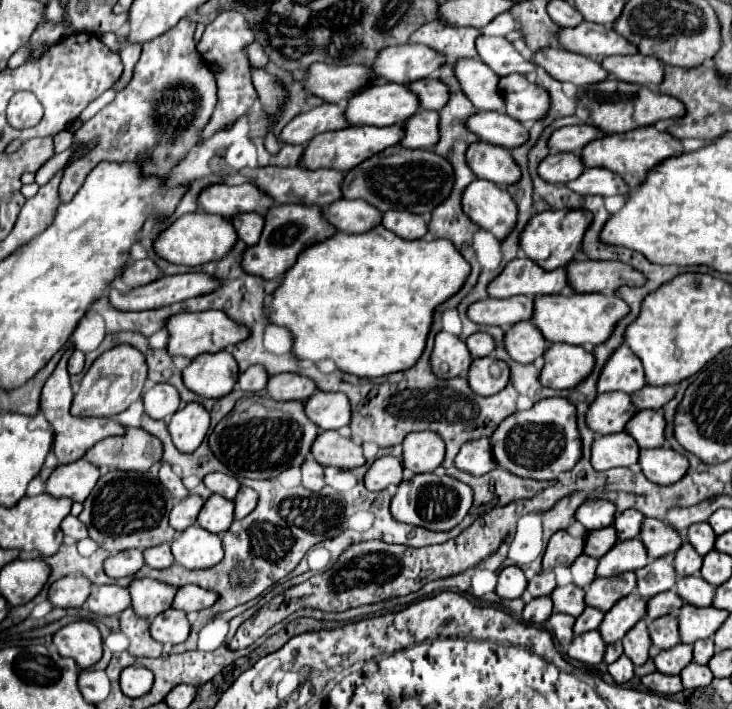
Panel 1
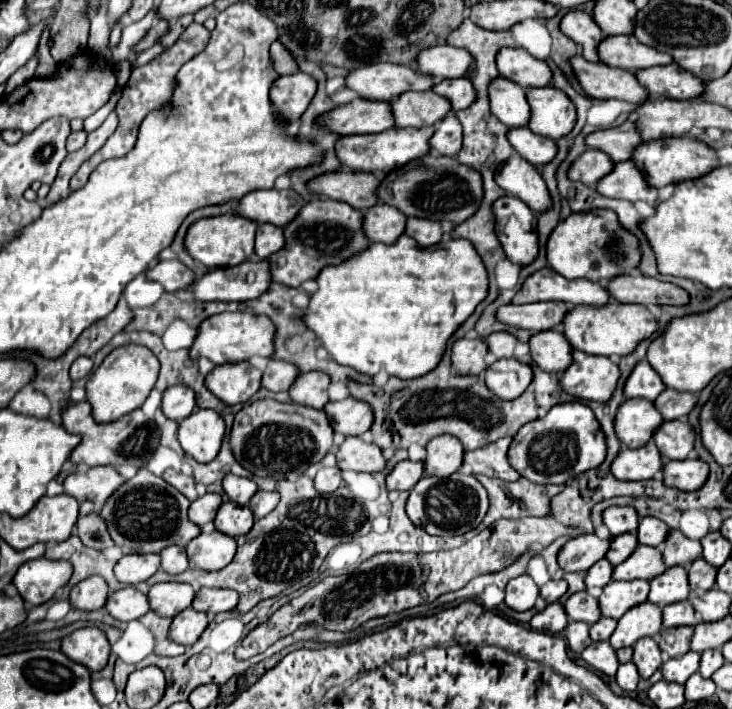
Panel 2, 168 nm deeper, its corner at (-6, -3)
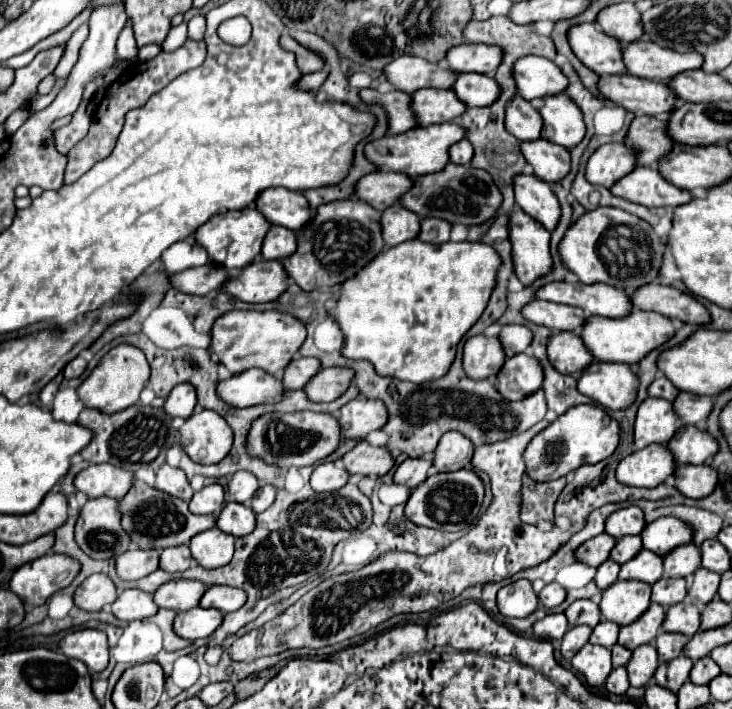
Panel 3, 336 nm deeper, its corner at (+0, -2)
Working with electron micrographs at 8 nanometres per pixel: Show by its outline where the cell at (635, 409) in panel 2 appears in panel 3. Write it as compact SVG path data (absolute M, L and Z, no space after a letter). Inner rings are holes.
M646 398L636 414L634 424L634 448L642 450L650 444L668 444L676 430L682 428L672 402Z

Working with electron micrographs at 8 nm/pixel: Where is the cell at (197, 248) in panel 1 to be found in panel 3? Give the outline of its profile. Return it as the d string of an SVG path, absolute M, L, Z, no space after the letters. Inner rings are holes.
M248 206L244 210L212 216L212 220L208 220L196 230L194 238L198 244L202 244L208 250L208 256L212 262L224 266L226 270L232 270L232 268L244 268L254 262L254 258L262 250L262 242L270 226L272 224L254 206Z

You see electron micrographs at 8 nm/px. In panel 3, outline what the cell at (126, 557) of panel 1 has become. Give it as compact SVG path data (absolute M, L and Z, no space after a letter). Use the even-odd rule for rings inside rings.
M132 548L118 556L116 572L122 580L138 580L152 574L158 568L160 550L140 550Z

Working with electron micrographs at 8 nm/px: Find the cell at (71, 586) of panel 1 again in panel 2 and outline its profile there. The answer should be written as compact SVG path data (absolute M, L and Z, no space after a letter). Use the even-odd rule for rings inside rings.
M92 575L70 589L68 601L76 609L94 611L106 603L106 597L108 597L106 581L102 581L102 577L98 577L98 575Z

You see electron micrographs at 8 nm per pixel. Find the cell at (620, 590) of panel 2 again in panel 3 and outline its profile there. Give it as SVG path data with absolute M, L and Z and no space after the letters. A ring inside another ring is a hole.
M618 580L602 592L602 618L628 626L636 622L650 606L652 586L638 580Z

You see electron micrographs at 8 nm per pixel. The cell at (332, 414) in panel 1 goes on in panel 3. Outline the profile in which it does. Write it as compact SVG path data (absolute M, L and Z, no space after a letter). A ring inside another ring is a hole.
M356 398L340 410L340 428L344 438L362 440L366 434L380 430L388 422L388 410L380 400Z

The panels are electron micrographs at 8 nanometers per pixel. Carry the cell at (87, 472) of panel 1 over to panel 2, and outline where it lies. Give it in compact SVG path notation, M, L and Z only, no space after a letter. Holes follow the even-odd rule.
M90 467L86 473L72 473L64 479L64 493L74 497L78 503L92 501L96 507L102 507L102 501L122 485L120 477L112 467Z

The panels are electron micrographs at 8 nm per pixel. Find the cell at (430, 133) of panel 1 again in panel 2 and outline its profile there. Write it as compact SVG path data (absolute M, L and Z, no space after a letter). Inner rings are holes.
M450 113L442 121L436 123L436 131L430 137L430 151L438 155L456 155L462 147L462 125Z

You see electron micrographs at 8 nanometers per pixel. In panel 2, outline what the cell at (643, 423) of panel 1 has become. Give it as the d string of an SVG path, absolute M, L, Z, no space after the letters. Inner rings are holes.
M664 421L652 433L662 459L686 459L694 449L694 431L686 421Z

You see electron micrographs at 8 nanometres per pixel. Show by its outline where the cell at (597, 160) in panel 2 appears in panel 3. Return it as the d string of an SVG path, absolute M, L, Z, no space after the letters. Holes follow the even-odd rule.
M604 144L588 160L586 176L588 182L604 188L612 188L620 178L630 174L638 164L638 150L624 144Z

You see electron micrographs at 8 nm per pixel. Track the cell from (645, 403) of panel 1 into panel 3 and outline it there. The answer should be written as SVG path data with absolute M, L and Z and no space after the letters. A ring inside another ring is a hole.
M680 392L680 396L672 404L674 404L680 420L684 420L684 426L696 426L698 422L704 422L710 416L712 406L714 406L714 398L696 396L690 392Z

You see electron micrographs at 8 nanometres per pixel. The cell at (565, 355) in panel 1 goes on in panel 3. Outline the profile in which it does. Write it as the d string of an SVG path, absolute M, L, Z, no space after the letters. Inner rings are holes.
M594 362L578 380L578 390L608 410L626 410L632 406L638 386L640 378L630 366L610 362Z

